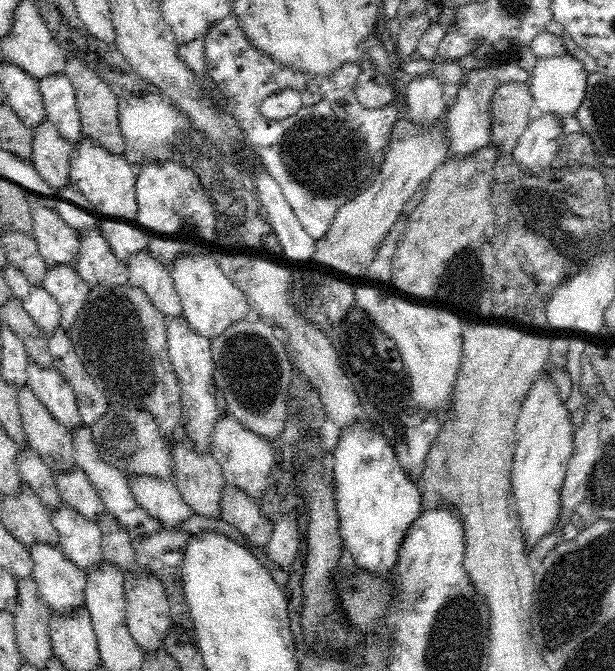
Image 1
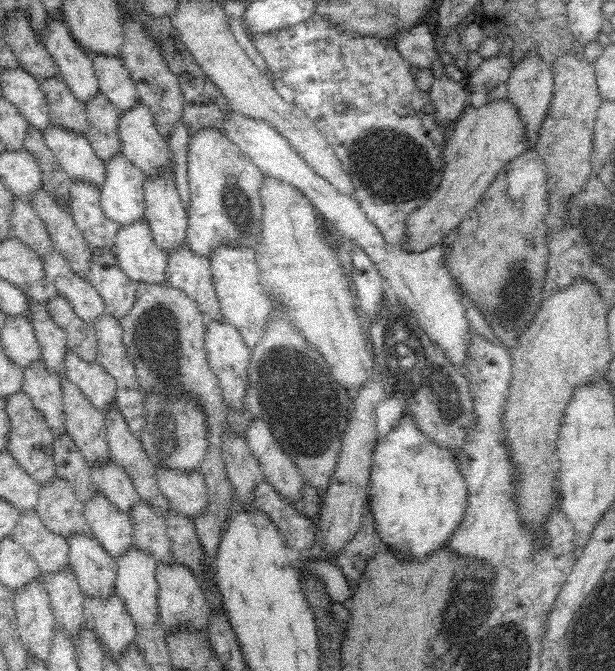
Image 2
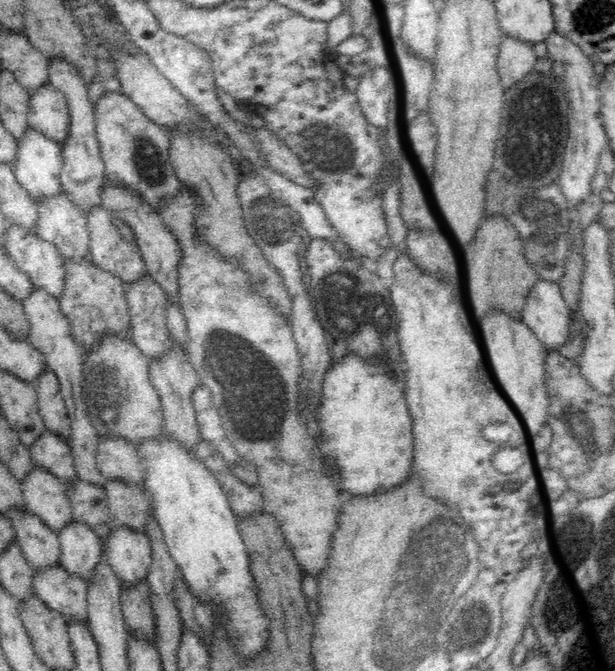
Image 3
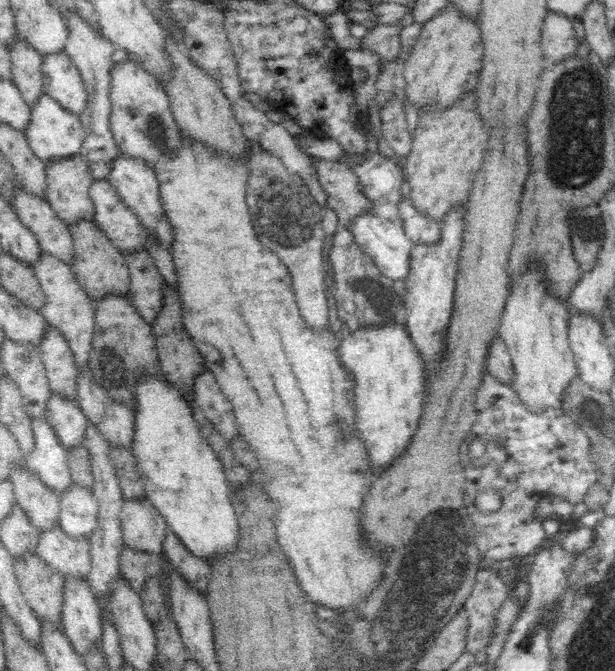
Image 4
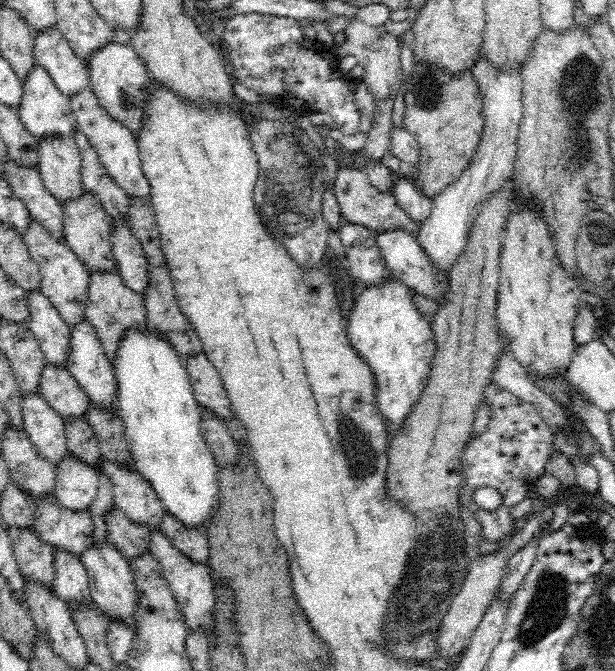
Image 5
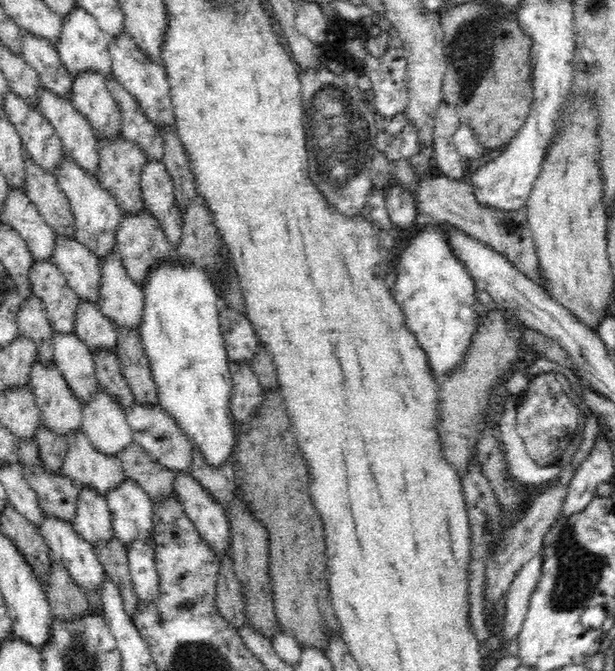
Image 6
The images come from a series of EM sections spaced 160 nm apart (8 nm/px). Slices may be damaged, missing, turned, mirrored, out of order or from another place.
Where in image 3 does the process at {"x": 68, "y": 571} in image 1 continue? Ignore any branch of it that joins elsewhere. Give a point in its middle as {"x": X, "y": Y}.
{"x": 41, "y": 545}

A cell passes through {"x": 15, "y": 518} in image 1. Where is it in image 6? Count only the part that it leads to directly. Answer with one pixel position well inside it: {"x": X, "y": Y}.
{"x": 4, "y": 369}

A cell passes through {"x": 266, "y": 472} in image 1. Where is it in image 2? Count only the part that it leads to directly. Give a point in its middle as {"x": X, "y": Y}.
{"x": 280, "y": 470}

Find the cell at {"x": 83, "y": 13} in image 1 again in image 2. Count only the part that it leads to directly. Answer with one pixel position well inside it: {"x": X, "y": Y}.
{"x": 158, "y": 0}

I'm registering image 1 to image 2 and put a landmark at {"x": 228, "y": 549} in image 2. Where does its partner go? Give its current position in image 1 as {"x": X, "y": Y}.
{"x": 187, "y": 529}

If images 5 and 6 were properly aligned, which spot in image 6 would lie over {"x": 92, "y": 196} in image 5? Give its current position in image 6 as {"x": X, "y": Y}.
{"x": 135, "y": 163}

